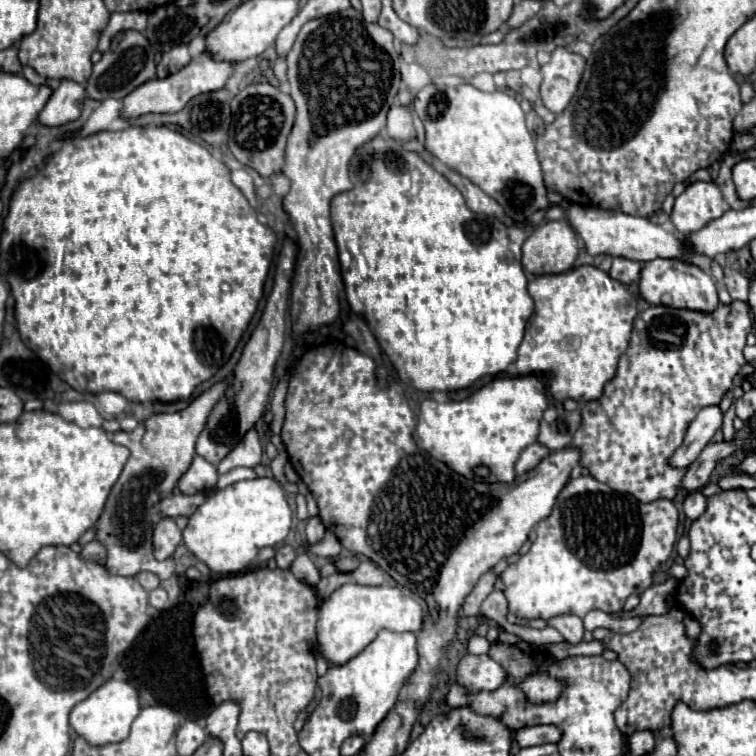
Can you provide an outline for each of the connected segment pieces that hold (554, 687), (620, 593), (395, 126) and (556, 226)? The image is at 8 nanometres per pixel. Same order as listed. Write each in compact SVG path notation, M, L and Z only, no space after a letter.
M538 673L528 677L520 687L532 703L544 703L544 701L558 699L558 695L564 689L564 683L558 679L552 679L548 673Z
M578 477L578 479L570 479L564 489L560 491L558 499L556 499L556 505L552 507L552 513L548 515L548 519L542 519L536 527L536 541L532 543L532 547L528 549L526 555L522 555L518 561L510 563L506 567L504 573L500 573L500 579L504 583L504 595L508 599L508 611L516 617L522 617L522 619L552 619L552 617L558 617L558 615L578 615L578 617L584 617L588 611L594 611L594 609L600 609L604 613L614 613L614 611L622 611L624 607L624 601L636 593L636 595L642 595L652 583L654 583L654 573L660 569L662 563L666 563L666 559L670 557L672 549L674 549L674 541L676 541L676 525L678 525L678 509L674 507L672 501L668 499L658 499L658 501L652 501L652 503L640 503L636 501L632 495L628 493L618 493L618 491L612 491L608 485L596 481L594 477Z
M392 105L386 119L386 131L390 137L398 141L408 141L416 137L414 123L412 123L412 109L404 105Z
M564 219L542 223L522 245L522 267L532 275L570 271L576 257L578 237Z

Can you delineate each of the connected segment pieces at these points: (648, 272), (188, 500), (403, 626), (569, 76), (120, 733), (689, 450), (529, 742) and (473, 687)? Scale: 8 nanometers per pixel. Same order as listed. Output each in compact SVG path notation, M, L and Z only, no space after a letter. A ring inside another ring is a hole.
M652 259L644 263L640 271L640 295L652 305L696 309L704 313L714 311L720 303L714 279L694 263L684 263L682 259Z
M200 491L196 495L170 495L170 497L164 497L160 501L160 513L164 517L178 517L178 515L184 515L184 517L190 517L198 505L202 505L206 501L206 491Z
M358 583L342 585L326 601L322 601L318 609L318 651L334 653L334 661L328 661L328 665L344 665L348 659L356 657L380 629L418 633L422 619L424 609L418 597L402 591L400 587L364 587Z
M558 47L552 53L550 63L540 67L540 73L542 73L540 97L542 97L542 103L552 113L558 115L570 103L580 83L584 67L586 67L584 57L564 47Z
M110 679L108 683L98 687L88 699L80 701L70 711L70 727L76 731L76 735L80 735L82 739L86 739L92 745L120 743L128 737L130 725L136 719L138 711L140 711L140 703L138 703L136 689L126 681Z
M706 407L690 423L682 445L672 455L672 467L688 467L700 451L710 443L714 433L722 427L722 413L718 407Z
M536 725L536 727L522 727L514 735L516 743L520 747L532 747L532 745L544 745L544 743L558 743L560 729L554 725Z
M466 655L458 665L458 683L470 691L498 689L506 679L506 671L488 655Z

